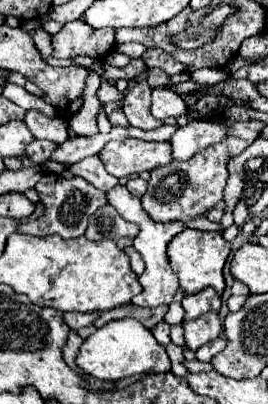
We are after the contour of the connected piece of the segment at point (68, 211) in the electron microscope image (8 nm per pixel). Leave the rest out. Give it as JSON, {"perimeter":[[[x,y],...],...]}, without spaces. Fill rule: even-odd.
{"perimeter":[[[46,176],[42,182],[36,184],[36,192],[40,194],[42,204],[46,206],[44,216],[40,216],[34,222],[24,222],[18,228],[18,232],[30,234],[30,236],[50,236],[50,234],[58,234],[62,238],[84,236],[88,218],[102,204],[106,204],[106,194],[102,190],[98,190],[96,186],[92,186],[90,182],[86,182],[84,178],[80,178],[80,176],[74,176],[70,180],[62,180],[60,176]]]}

